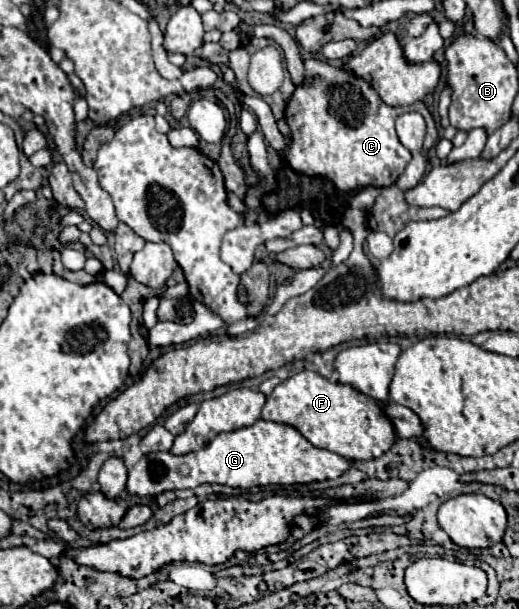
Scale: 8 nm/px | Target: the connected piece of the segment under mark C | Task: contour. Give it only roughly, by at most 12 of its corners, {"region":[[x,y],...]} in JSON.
{"region":[[306,60],[288,164],[340,190],[390,186],[412,158],[362,78]]}

